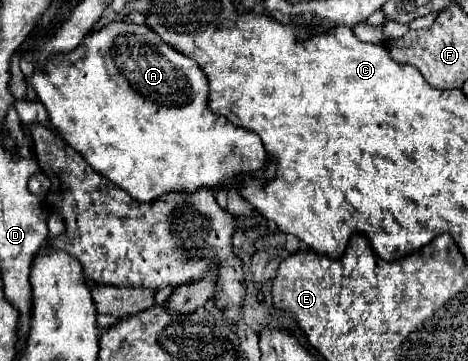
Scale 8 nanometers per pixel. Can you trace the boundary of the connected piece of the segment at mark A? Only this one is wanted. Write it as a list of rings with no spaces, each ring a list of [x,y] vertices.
[[[112,21],[110,25],[102,27],[100,31],[90,33],[72,53],[68,53],[64,57],[56,55],[56,57],[48,59],[46,73],[34,71],[34,75],[30,77],[30,83],[36,89],[38,99],[44,103],[48,117],[50,117],[50,123],[62,133],[62,139],[70,147],[74,147],[94,171],[98,171],[106,179],[114,181],[118,187],[122,187],[138,203],[152,203],[154,199],[160,199],[166,193],[194,193],[200,187],[210,189],[210,191],[222,189],[226,185],[236,187],[240,183],[242,175],[254,175],[256,171],[260,171],[268,163],[266,149],[264,149],[264,145],[256,133],[242,129],[242,127],[236,127],[226,117],[210,111],[210,107],[208,107],[208,79],[206,79],[204,71],[194,63],[194,59],[182,55],[180,51],[176,51],[174,47],[164,43],[152,29],[148,29],[144,25],[126,23],[126,21]]]

